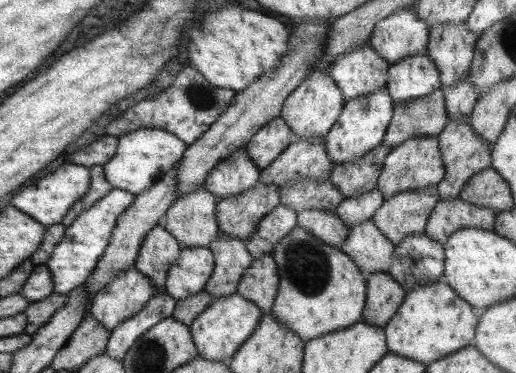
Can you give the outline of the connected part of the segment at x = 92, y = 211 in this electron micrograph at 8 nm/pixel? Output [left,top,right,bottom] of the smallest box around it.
[45,188,134,295]

